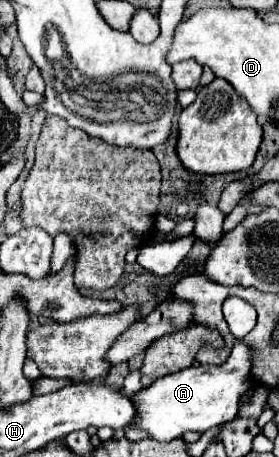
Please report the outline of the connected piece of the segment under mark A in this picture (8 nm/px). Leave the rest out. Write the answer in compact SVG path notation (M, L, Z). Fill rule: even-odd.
M236 341L228 359L220 365L188 367L158 379L148 389L142 389L132 397L138 419L132 427L146 429L156 441L172 441L186 431L208 431L210 427L232 421L238 415L240 399L254 387L252 379L252 347Z

